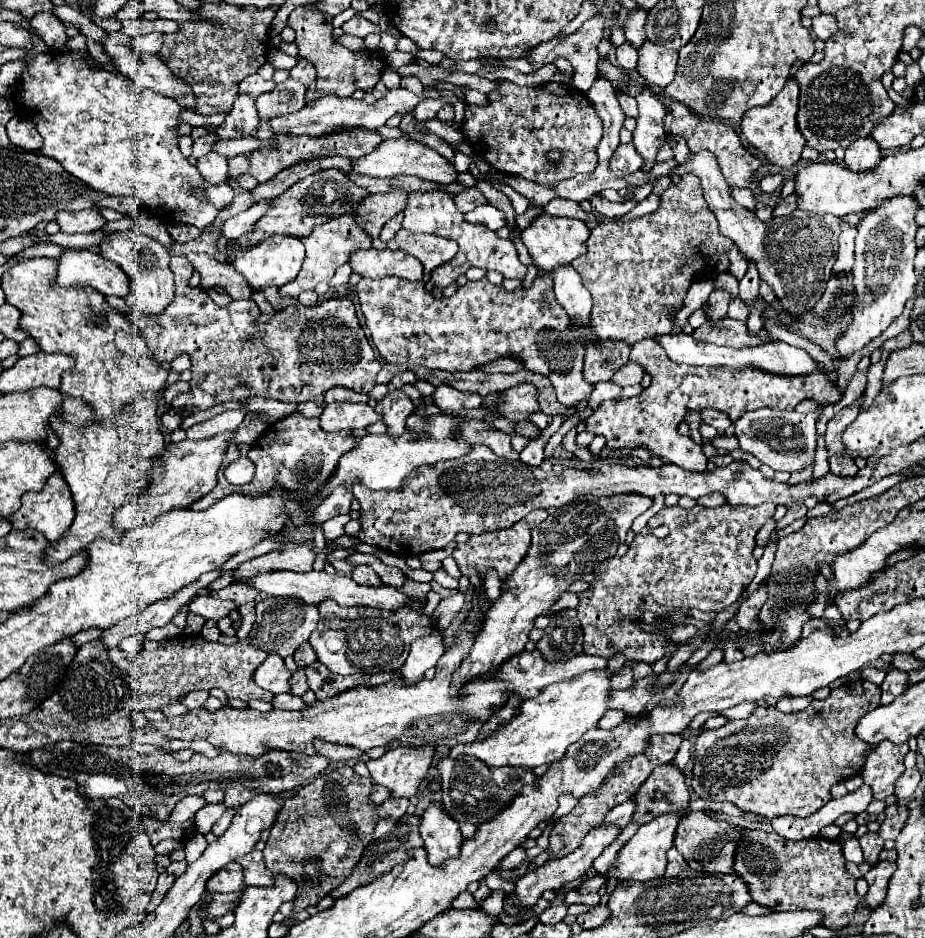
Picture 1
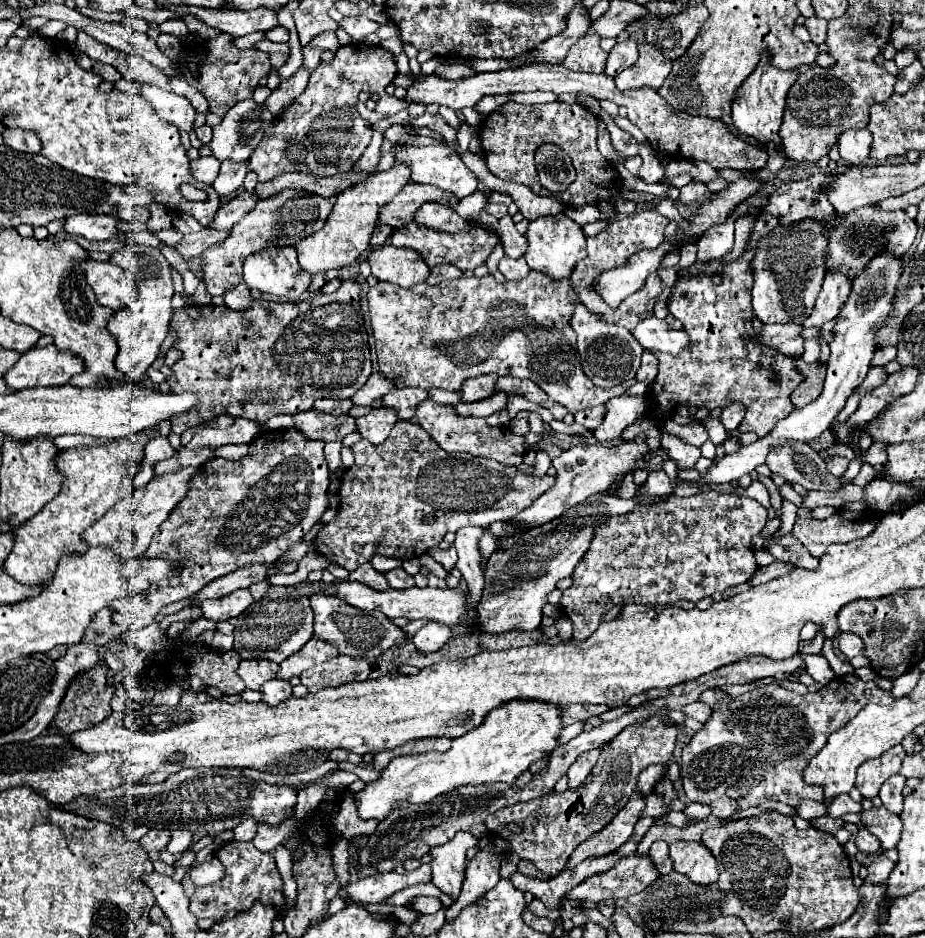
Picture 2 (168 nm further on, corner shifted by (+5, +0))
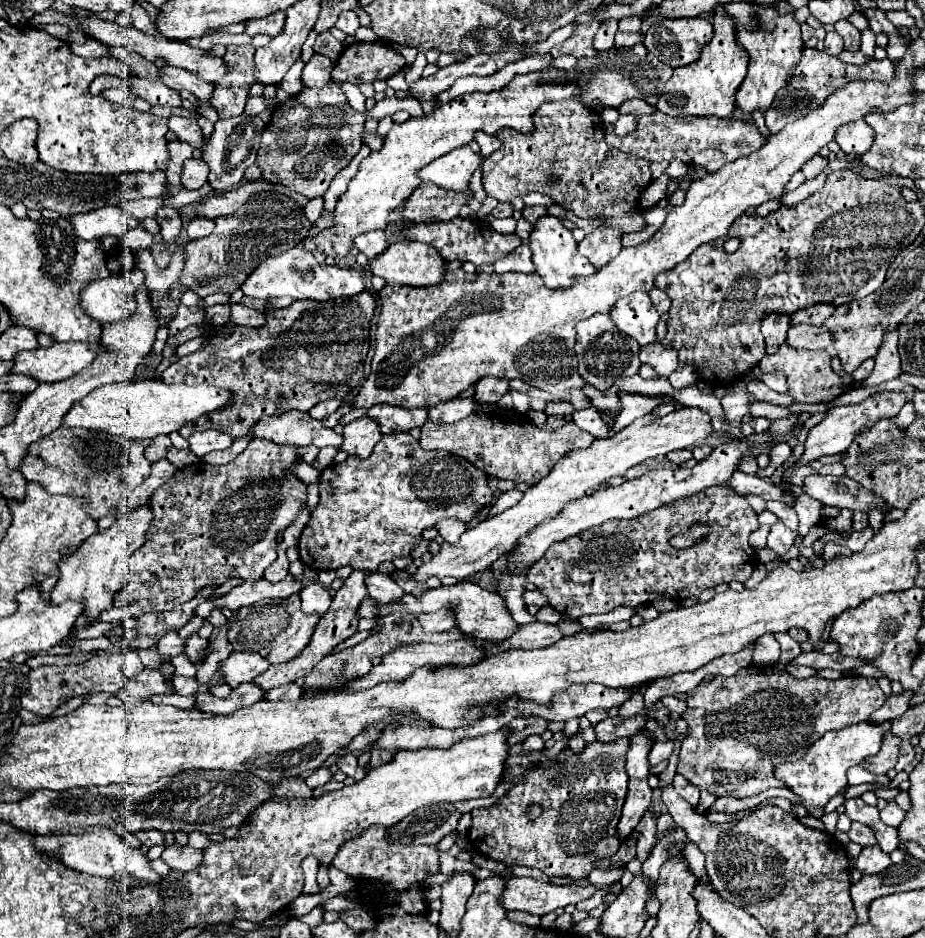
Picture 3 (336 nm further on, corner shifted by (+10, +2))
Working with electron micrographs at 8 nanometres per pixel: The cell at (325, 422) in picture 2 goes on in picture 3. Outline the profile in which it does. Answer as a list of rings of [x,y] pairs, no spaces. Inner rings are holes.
[[[289,410],[279,416],[267,416],[257,422],[251,430],[255,438],[273,440],[275,444],[297,444],[309,446],[315,444],[317,448],[323,446],[341,446],[343,434],[337,434],[333,428],[323,426],[323,422],[313,420],[307,412]]]

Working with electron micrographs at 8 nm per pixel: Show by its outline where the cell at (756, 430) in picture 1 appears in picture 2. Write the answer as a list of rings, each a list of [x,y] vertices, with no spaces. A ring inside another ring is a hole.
[[[786,444],[786,448],[770,452],[766,464],[774,474],[782,474],[786,482],[800,484],[806,490],[836,492],[844,486],[842,478],[832,476],[826,470],[824,460],[820,460],[818,452],[808,444]]]

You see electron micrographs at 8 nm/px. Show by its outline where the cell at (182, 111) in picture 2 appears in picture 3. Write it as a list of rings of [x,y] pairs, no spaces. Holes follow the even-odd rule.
[[[171,116],[171,118],[169,118],[169,130],[175,132],[177,138],[189,142],[193,148],[201,148],[201,146],[203,146],[203,134],[201,134],[201,128],[199,128],[197,122],[191,120],[191,118]]]

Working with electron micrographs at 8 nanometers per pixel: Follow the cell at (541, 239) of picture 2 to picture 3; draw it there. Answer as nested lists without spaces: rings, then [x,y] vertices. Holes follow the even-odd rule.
[[[543,216],[535,222],[531,236],[529,236],[529,248],[533,252],[533,264],[535,272],[543,278],[547,288],[567,288],[573,284],[573,276],[589,276],[595,274],[595,266],[579,254],[577,242],[569,228],[563,226],[563,222],[555,216]]]

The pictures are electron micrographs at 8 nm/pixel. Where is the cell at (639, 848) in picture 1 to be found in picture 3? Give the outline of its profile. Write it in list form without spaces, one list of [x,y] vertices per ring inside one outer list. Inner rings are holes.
[[[509,878],[505,882],[505,892],[501,904],[507,910],[523,910],[529,914],[545,916],[557,908],[565,908],[567,904],[577,904],[581,900],[591,898],[597,890],[609,890],[613,894],[621,894],[625,886],[615,882],[611,886],[555,886],[547,882],[539,882],[533,878]]]

